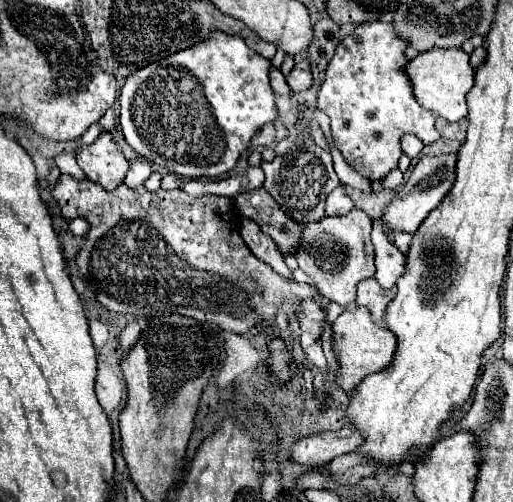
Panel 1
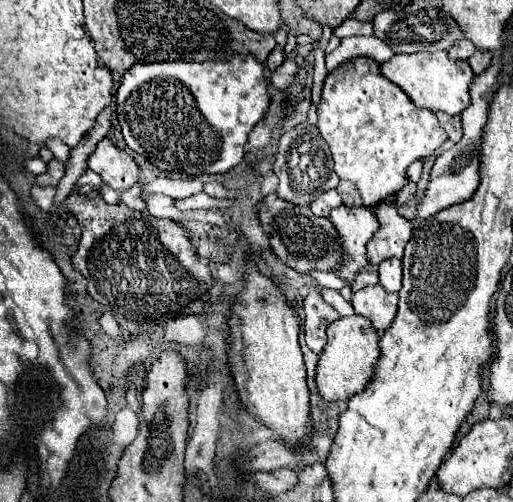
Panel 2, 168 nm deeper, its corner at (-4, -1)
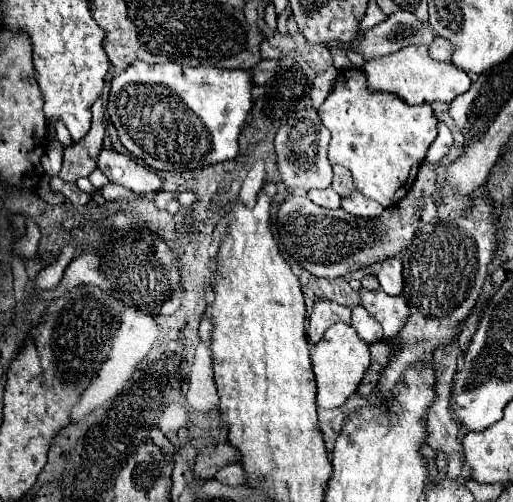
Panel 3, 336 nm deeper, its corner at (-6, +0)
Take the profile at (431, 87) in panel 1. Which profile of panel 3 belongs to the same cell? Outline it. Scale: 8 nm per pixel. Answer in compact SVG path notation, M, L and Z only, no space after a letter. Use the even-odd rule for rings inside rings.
M407 45L387 57L369 59L363 63L361 71L367 75L367 87L371 91L395 93L409 105L421 105L433 101L451 103L457 95L465 93L471 87L471 79L465 71L457 71L457 67L451 67L451 63L429 59L427 47L423 45Z

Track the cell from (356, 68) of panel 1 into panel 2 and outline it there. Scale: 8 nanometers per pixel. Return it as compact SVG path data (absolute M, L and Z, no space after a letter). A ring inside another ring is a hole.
M359 56L353 58L341 66L337 66L331 74L327 74L323 84L323 96L319 104L319 122L317 128L325 142L329 144L335 172L341 180L349 180L359 188L359 194L365 202L365 206L381 202L387 194L395 194L401 186L407 184L407 166L415 160L421 160L425 156L431 156L445 140L447 134L439 126L435 112L417 108L409 96L391 80L387 80L381 70L379 62L373 62L371 58Z

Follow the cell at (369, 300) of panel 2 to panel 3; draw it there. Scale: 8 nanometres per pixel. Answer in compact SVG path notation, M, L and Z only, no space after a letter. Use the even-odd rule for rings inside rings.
M363 288L360 297L361 305L381 323L383 335L387 339L397 337L397 333L403 329L403 325L407 323L407 317L409 317L409 305L407 305L405 297L401 297L401 295L391 297L381 289L365 291Z

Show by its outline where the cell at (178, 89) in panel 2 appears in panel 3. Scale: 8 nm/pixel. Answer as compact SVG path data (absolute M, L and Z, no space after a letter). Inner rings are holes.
M131 63L111 79L107 113L125 149L157 171L191 171L235 159L239 131L251 113L251 73L241 69Z

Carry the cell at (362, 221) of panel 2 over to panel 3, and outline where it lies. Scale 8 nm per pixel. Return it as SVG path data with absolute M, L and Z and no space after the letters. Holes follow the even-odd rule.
M357 189L351 191L349 197L341 199L341 209L349 211L351 215L357 215L357 217L379 217L383 213L383 207L379 203L361 195L361 191L357 191Z

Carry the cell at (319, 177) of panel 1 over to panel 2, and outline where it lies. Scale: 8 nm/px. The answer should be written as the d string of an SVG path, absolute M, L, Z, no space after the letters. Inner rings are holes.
M299 124L285 132L279 140L279 150L273 162L273 170L279 178L277 196L295 206L309 208L317 196L339 186L339 176L333 172L333 160L329 156L329 146L315 126Z

